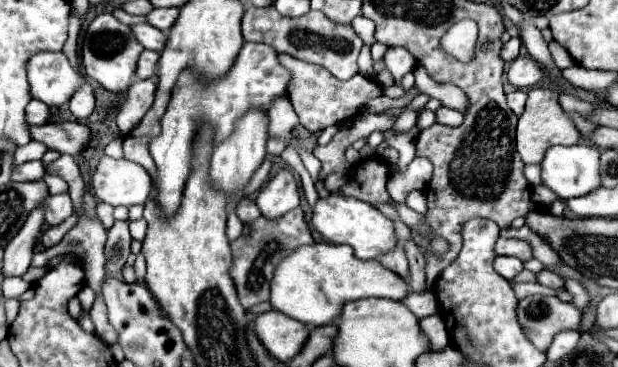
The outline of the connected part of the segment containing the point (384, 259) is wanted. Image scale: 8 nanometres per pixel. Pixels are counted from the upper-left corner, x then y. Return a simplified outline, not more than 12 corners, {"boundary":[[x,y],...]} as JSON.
{"boundary":[[404,249],[380,257],[380,263],[408,281]]}

